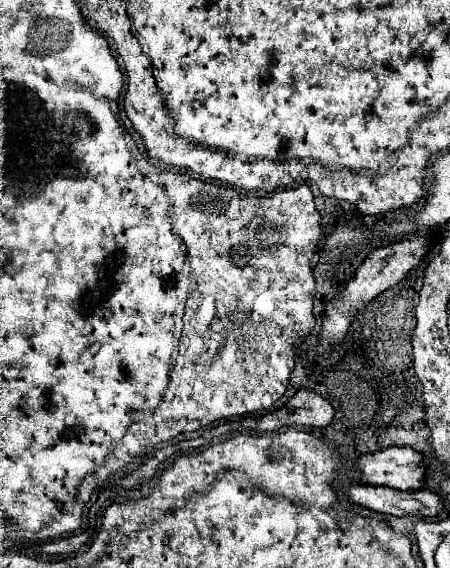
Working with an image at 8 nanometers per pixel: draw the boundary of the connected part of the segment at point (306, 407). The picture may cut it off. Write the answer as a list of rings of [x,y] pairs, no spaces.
[[[300,389],[278,411],[256,419],[254,429],[264,433],[294,423],[300,427],[326,427],[332,421],[332,417],[334,417],[334,407],[326,399],[322,399],[322,395],[318,395],[312,389]]]

